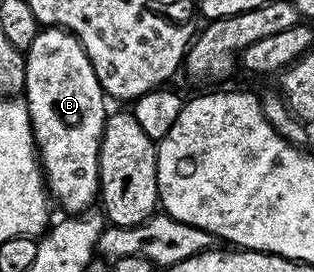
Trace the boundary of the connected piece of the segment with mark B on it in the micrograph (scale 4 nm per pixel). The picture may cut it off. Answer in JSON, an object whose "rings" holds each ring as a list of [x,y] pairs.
{"rings":[[[58,26],[40,29],[37,40],[33,40],[33,44],[25,52],[25,57],[25,101],[31,117],[31,131],[35,133],[35,144],[47,192],[58,209],[60,206],[61,209],[67,210],[63,212],[68,215],[78,216],[92,209],[97,202],[99,145],[103,139],[103,126],[109,117],[109,109],[107,110],[106,106],[108,103],[93,72],[93,64],[89,64],[85,48],[81,48],[81,44],[69,31],[61,30]]]}

